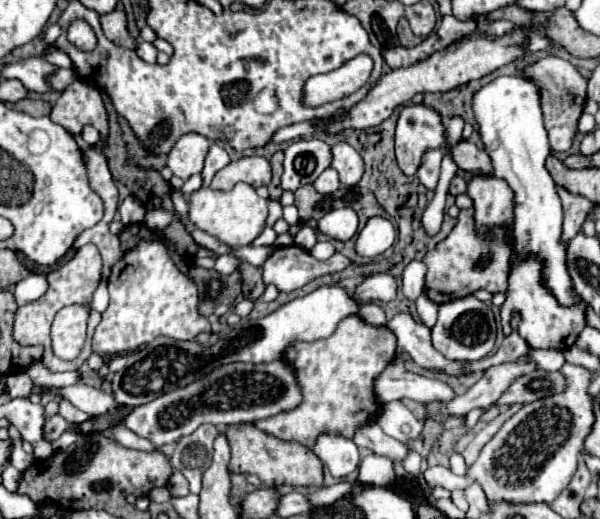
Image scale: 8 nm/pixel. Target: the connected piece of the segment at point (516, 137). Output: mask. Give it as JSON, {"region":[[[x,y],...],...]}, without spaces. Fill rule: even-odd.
{"region":[[[501,75],[473,93],[473,111],[479,123],[483,147],[493,163],[493,173],[505,179],[515,195],[515,257],[525,259],[527,255],[535,255],[543,263],[543,285],[559,301],[559,305],[579,305],[581,297],[575,291],[567,269],[567,243],[561,241],[563,209],[555,191],[555,181],[545,169],[545,159],[551,149],[543,127],[537,87],[529,83],[529,79]]]}

